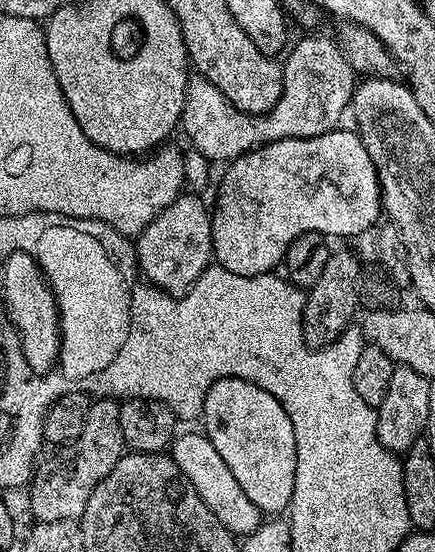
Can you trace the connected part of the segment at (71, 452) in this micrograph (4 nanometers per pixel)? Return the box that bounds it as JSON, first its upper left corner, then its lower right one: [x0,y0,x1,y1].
[27,399,127,522]

